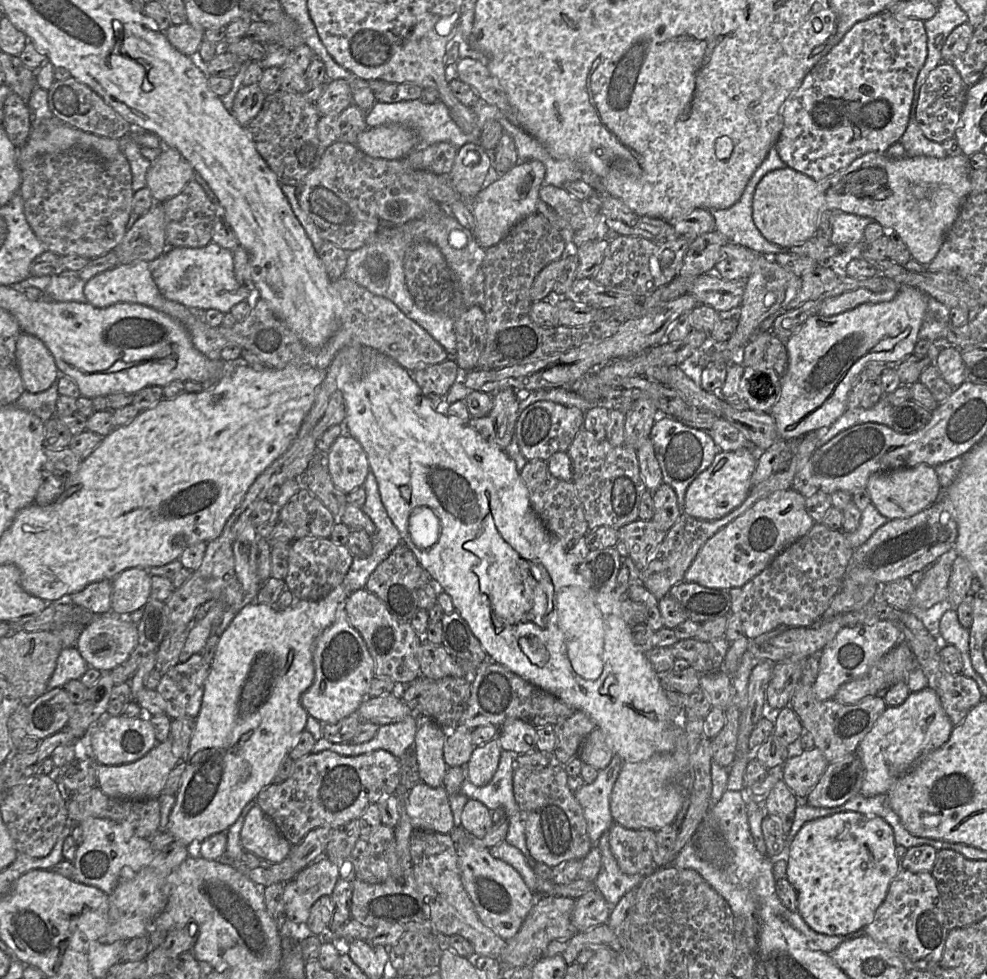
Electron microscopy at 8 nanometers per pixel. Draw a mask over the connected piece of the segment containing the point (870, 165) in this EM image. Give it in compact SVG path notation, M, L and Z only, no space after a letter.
M870 152L855 159L846 168L820 181L785 167L767 173L758 183L753 197L753 222L769 242L789 249L816 238L818 223L825 211L845 212L871 218L882 228L889 228L897 233L907 246L911 257L926 267L939 252L971 190L969 177L971 169L969 158L963 154L944 158L929 156L890 158L884 153L877 152Z

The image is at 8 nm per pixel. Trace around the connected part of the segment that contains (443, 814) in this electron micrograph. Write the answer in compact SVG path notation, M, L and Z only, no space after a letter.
M415 785L405 797L405 809L415 830L450 834L454 828L449 795L444 786Z

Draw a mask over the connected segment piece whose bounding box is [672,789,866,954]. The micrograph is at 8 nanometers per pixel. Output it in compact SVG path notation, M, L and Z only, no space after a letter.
M726 789L720 801L711 806L707 814L707 821L723 839L730 854L729 862L726 865L720 865L704 858L695 840L690 840L675 857L672 865L680 869L697 871L726 900L733 912L735 921L743 919L747 921L747 924L756 924L757 920L759 933L759 918L776 915L803 934L812 949L827 954L830 954L843 942L866 935L864 929L844 936L819 934L808 926L798 912L792 912L782 904L776 892L777 880L773 875L773 860L757 850L750 832L747 794L745 792Z

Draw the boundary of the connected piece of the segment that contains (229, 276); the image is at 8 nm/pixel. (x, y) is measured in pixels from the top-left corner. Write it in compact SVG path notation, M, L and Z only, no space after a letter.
M213 242L200 248L167 247L152 264L153 279L168 300L172 300L196 312L217 309L223 314L244 300L252 300L252 286L240 285L234 275L232 251Z

